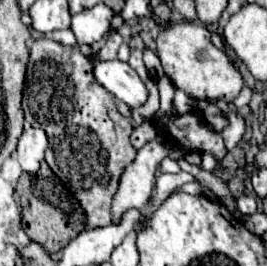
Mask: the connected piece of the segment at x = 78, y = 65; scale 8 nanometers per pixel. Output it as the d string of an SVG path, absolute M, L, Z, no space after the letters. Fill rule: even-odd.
M48 37L32 41L22 109L28 123L46 131L50 141L46 163L80 203L90 229L110 223L110 205L120 177L138 153L130 143L130 121L112 119L110 99L110 91L96 81L88 55Z

